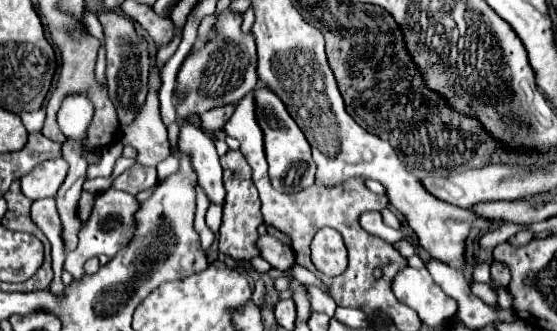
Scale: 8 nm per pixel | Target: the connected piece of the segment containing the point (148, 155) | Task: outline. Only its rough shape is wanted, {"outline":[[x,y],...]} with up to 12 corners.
{"outline":[[159,67],[137,119],[121,141],[139,151],[137,163],[157,167],[171,149],[159,117]]}

